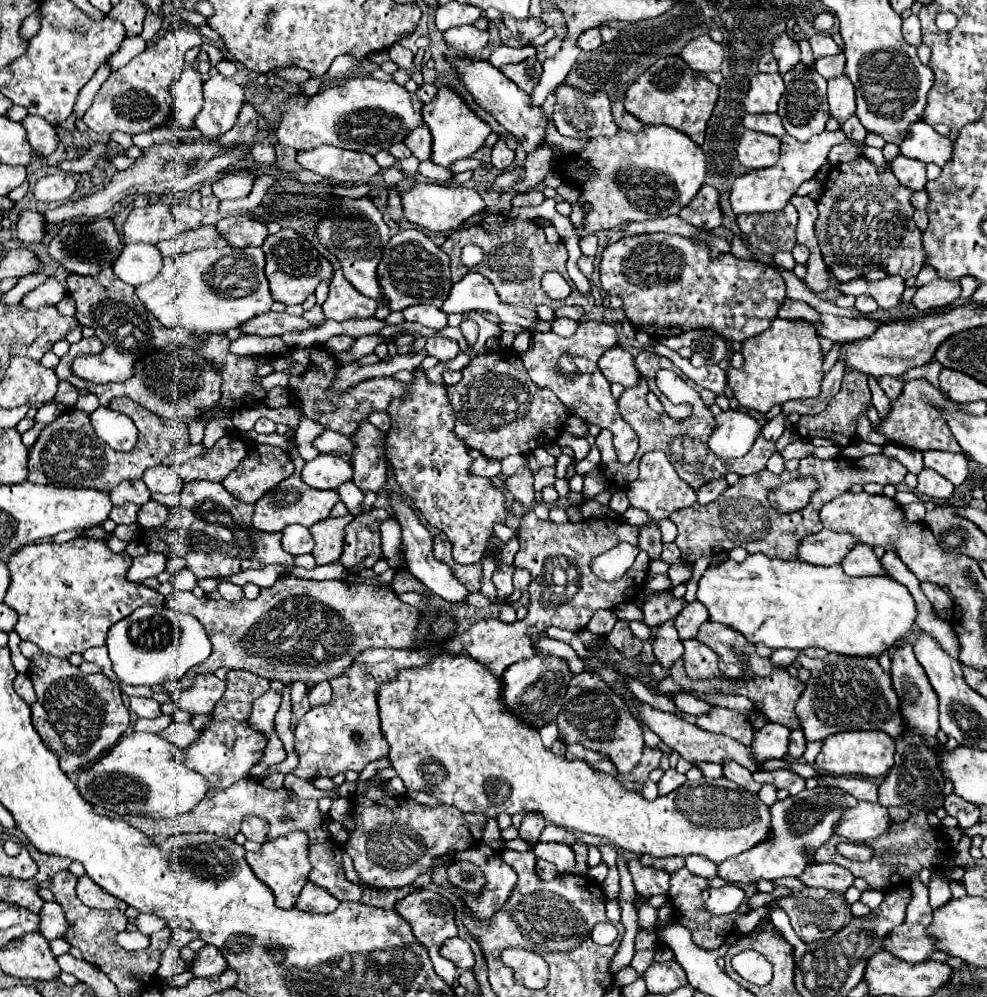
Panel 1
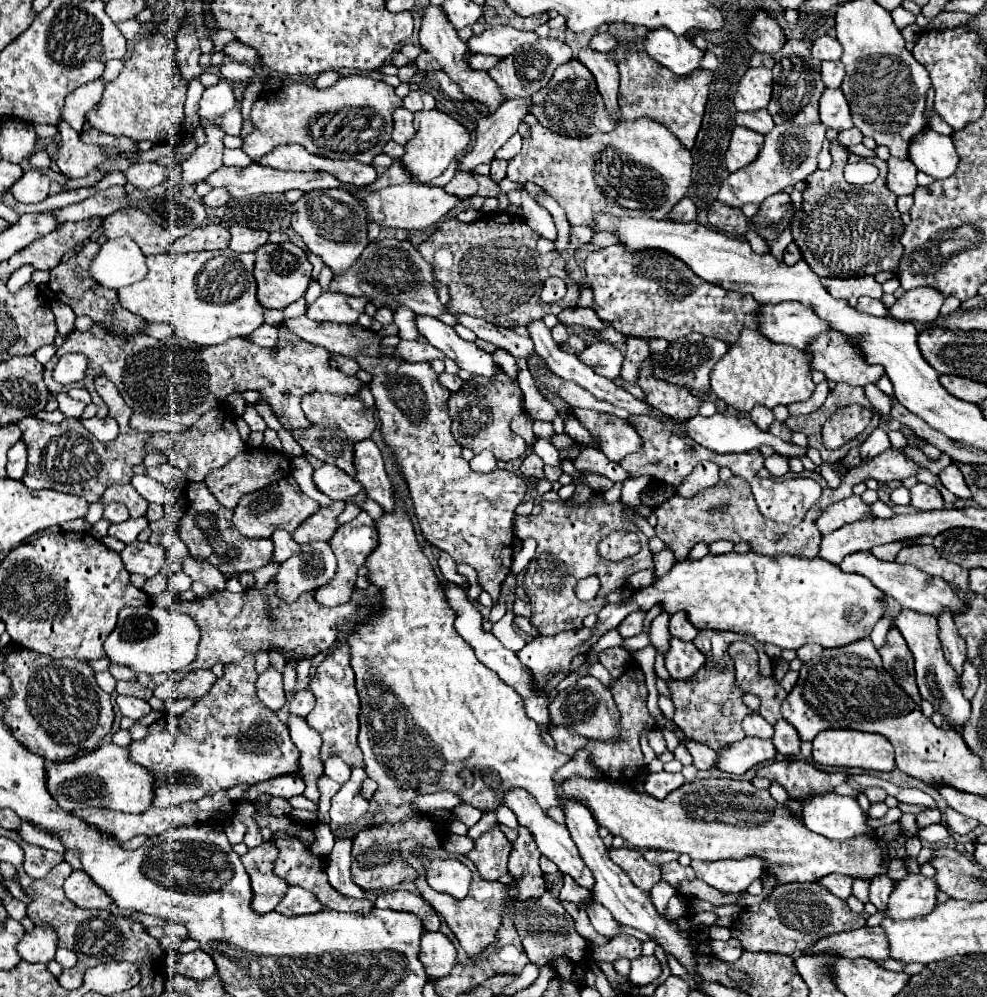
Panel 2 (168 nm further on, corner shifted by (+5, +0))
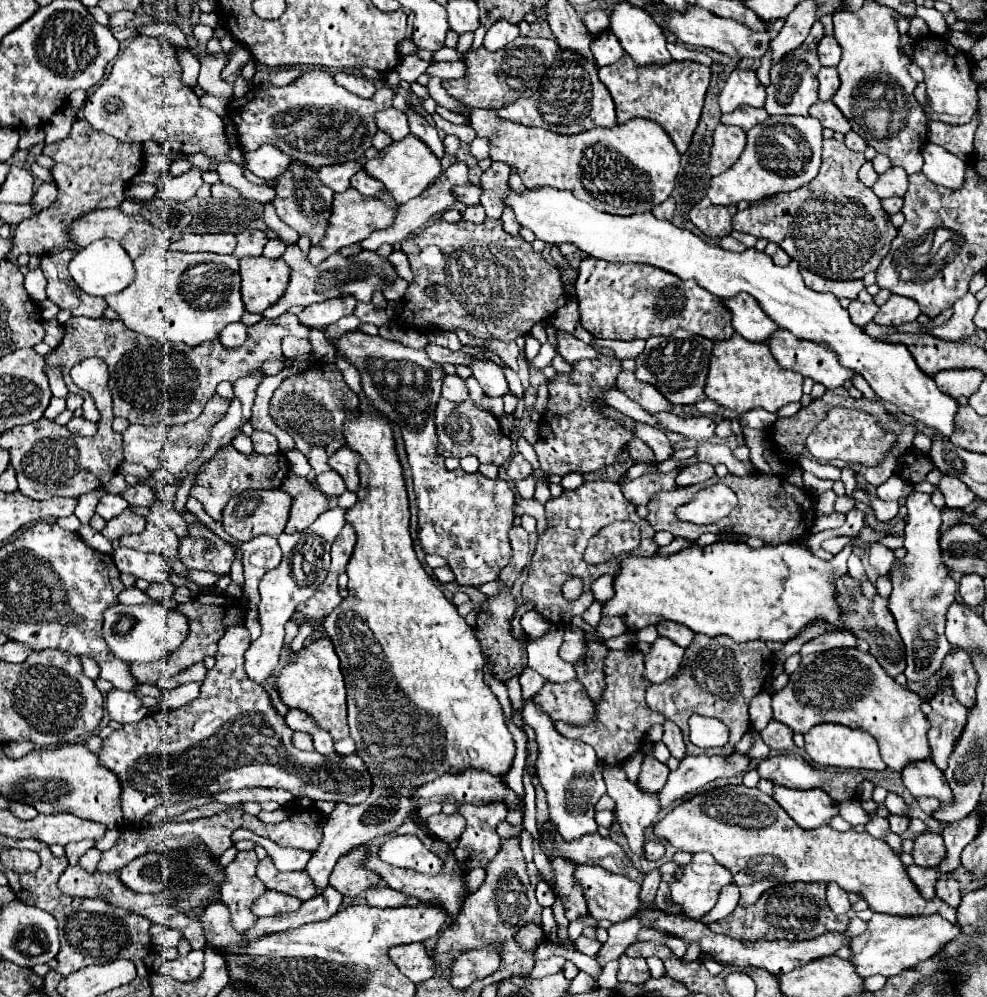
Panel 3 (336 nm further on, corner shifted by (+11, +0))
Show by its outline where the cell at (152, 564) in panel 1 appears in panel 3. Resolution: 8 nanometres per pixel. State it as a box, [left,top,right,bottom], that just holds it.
[113,547,169,583]

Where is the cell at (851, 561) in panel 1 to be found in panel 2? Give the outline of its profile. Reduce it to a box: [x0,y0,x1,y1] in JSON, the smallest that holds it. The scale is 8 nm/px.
[839,551,965,617]

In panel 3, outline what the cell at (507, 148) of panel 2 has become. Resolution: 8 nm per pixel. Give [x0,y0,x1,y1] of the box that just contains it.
[471,137,491,159]

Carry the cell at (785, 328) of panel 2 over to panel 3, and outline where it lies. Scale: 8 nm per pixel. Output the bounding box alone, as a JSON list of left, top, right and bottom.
[723,295,779,341]

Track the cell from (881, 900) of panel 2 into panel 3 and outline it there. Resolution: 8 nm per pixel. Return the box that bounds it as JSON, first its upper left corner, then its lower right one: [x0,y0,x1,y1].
[851,913,961,977]

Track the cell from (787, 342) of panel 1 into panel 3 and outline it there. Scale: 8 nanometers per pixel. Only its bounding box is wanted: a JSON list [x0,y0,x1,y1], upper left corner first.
[705,335,803,415]

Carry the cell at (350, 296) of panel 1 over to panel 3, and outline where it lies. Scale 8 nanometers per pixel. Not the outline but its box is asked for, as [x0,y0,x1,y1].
[297,295,357,329]

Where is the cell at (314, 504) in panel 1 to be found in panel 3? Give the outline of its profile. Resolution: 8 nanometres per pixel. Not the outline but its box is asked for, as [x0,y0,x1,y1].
[221,489,293,541]

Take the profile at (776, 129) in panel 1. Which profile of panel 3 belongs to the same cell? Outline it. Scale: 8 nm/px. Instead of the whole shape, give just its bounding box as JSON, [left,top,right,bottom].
[721,107,767,131]

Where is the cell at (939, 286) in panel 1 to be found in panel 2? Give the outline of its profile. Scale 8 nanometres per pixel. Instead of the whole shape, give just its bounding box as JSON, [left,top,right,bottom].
[889,287,943,323]

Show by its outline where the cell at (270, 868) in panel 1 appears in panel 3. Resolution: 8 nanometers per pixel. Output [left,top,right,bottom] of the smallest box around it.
[221,851,265,931]

